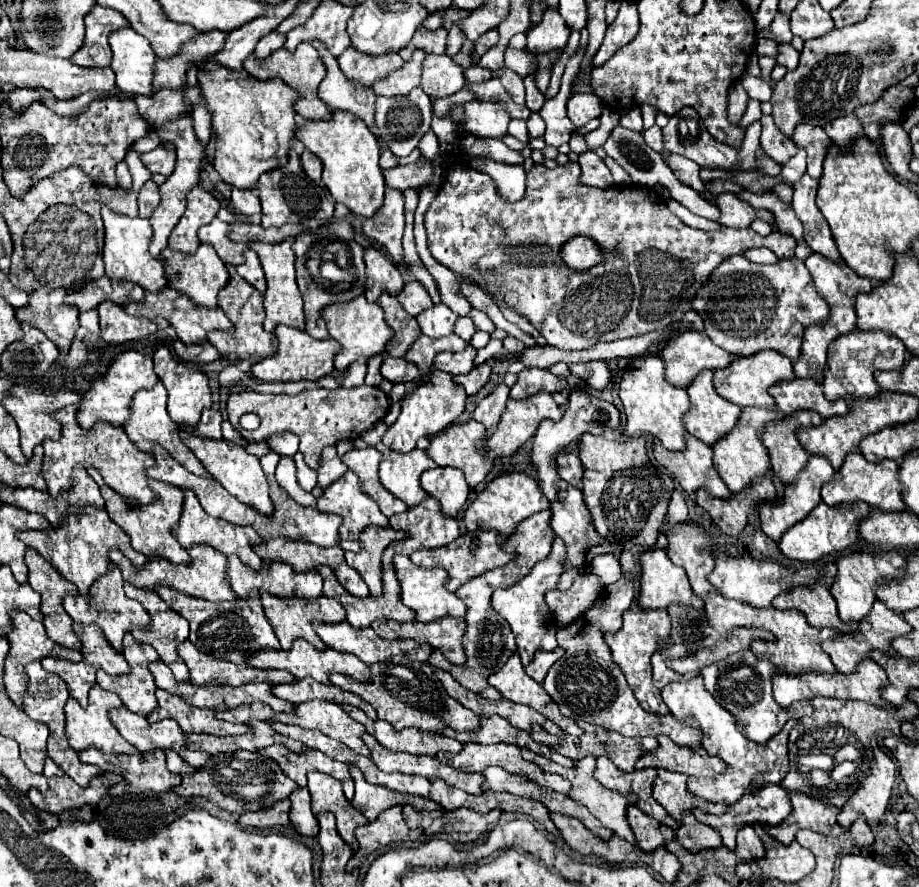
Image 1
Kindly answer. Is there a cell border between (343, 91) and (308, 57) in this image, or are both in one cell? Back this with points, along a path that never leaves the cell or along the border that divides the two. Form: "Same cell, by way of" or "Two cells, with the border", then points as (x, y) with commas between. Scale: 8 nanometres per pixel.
Two cells, with the border (312, 43), (318, 49), (322, 62), (324, 62), (327, 68), (326, 77), (318, 88), (318, 94), (331, 109)

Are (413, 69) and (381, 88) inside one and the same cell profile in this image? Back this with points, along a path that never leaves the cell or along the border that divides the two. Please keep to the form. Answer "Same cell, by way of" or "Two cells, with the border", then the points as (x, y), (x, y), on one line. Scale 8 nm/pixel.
Same cell, by way of (396, 77)

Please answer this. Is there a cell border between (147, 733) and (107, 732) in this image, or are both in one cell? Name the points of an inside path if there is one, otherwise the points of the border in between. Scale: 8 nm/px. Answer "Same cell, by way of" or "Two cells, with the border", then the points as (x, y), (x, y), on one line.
Two cells, with the border (123, 705), (122, 707), (111, 709), (110, 720), (118, 728), (118, 732), (122, 734), (123, 739), (128, 740), (132, 746), (139, 748), (141, 753)

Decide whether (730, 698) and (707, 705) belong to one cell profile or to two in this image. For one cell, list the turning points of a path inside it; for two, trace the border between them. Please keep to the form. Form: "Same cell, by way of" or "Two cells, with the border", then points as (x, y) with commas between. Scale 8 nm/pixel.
Two cells, with the border (700, 675), (704, 678), (706, 690), (714, 694), (717, 701), (730, 714), (734, 715), (738, 730), (746, 738), (753, 740), (756, 744), (761, 744)

